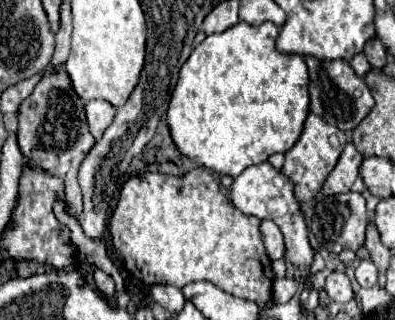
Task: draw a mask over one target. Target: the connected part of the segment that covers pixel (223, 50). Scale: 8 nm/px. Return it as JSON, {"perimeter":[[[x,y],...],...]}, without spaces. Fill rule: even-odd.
{"perimeter":[[[239,22],[231,28],[227,28],[225,32],[221,34],[209,34],[189,56],[189,60],[183,64],[181,72],[179,72],[179,82],[171,94],[171,102],[169,102],[169,110],[167,110],[167,122],[169,122],[169,128],[171,128],[171,136],[179,148],[179,152],[183,152],[189,160],[193,160],[197,166],[203,166],[203,168],[209,168],[209,170],[215,170],[219,174],[227,174],[227,176],[239,176],[247,166],[253,166],[253,164],[261,164],[265,162],[271,154],[275,152],[287,152],[301,136],[301,130],[303,130],[303,124],[305,124],[305,118],[309,114],[309,74],[307,74],[307,66],[305,66],[305,60],[301,56],[295,56],[295,54],[281,54],[277,48],[275,48],[275,38],[279,36],[279,28],[271,22],[263,22],[261,26],[251,26],[251,24],[245,24],[245,22]]]}

